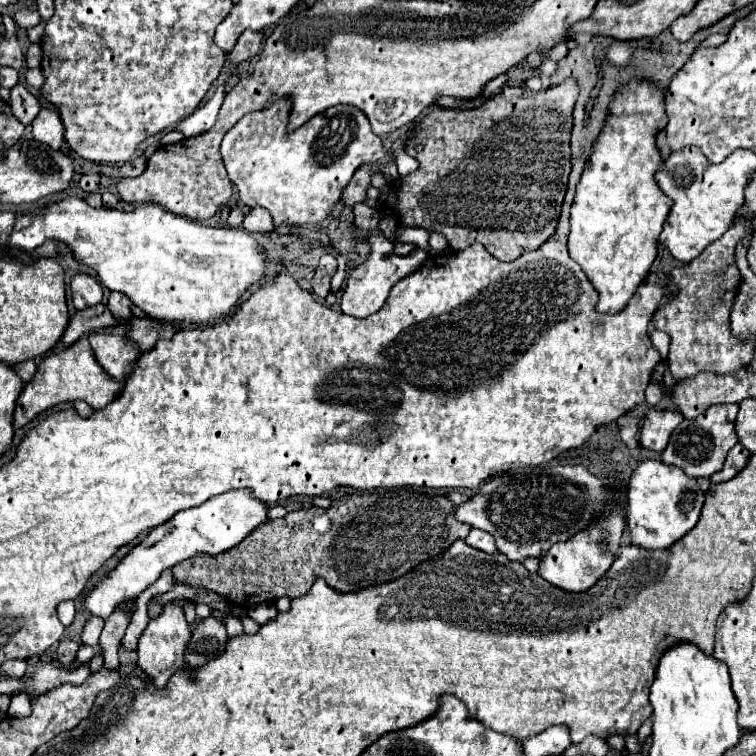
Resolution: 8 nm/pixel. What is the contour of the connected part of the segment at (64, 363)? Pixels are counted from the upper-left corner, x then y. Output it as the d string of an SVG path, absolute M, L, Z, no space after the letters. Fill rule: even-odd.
M82 336L74 346L52 354L48 358L44 358L38 364L38 370L32 378L32 382L28 382L18 398L18 406L14 412L14 428L22 428L28 422L32 422L38 414L60 404L60 402L76 402L76 400L84 400L86 404L90 404L94 410L104 408L106 404L110 404L114 398L120 396L120 392L124 390L124 384L114 382L104 368L98 364L90 342L86 336Z

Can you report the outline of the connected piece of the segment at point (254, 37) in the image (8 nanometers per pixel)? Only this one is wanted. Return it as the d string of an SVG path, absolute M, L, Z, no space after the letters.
M252 30L244 32L244 34L238 38L234 50L228 54L228 58L230 58L232 62L244 62L244 60L248 60L252 54L256 56L256 54L260 52L260 48L262 48L262 40L264 40L264 32L252 32Z

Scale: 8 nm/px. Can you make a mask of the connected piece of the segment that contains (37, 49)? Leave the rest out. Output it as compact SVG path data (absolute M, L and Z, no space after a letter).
M32 43L29 47L29 51L25 56L26 63L29 68L40 67L40 62L42 62L42 50L39 43Z

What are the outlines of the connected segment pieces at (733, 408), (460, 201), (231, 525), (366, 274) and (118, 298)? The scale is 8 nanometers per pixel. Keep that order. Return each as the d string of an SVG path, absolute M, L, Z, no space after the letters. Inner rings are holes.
M716 404L716 406L708 408L708 412L704 412L704 416L698 416L694 420L682 420L674 428L670 442L668 442L666 450L662 452L662 460L666 464L684 468L684 472L694 478L700 478L700 476L708 478L708 476L716 474L718 470L722 470L728 450L738 442L736 432L734 432L738 408L740 408L738 404Z
M568 78L562 84L550 86L550 88L540 90L540 92L532 92L526 86L522 86L522 88L520 86L516 86L516 88L504 86L500 94L496 94L494 98L490 98L490 100L486 100L480 106L470 108L470 110L434 108L434 112L428 112L418 122L420 132L406 144L406 152L410 156L414 156L420 166L414 172L410 172L406 178L398 178L392 184L392 190L396 190L396 204L392 204L392 212L396 214L398 224L400 226L418 226L418 228L424 228L428 232L440 232L448 238L448 242L454 250L464 250L464 248L480 242L500 262L510 262L510 260L516 260L526 250L536 250L540 244L544 244L554 234L558 218L560 218L560 208L564 202L566 186L568 186L568 174L572 168L572 164L570 164L570 154L572 154L570 152L570 132L572 132L572 110L574 110L576 98L578 98L578 82L574 78Z
M228 490L220 496L214 496L212 500L206 500L196 508L182 510L166 524L154 528L146 536L146 540L132 548L130 554L116 566L110 576L88 592L84 604L94 616L106 620L114 612L116 604L120 604L122 600L138 598L146 586L158 580L162 570L172 568L178 562L198 554L222 554L240 544L256 526L264 524L264 520L268 520L268 504L256 500L248 490Z
M362 202L356 204L356 208L352 208L352 210L354 210L354 222L356 222L356 226L362 228L362 230L370 230L372 252L370 252L370 256L368 256L368 260L364 264L360 264L358 268L354 268L350 272L348 286L346 286L344 296L340 300L340 308L348 316L368 318L370 314L376 314L382 308L382 304L386 302L386 298L390 294L390 288L398 280L402 280L404 276L416 272L422 266L422 262L426 260L426 254L418 248L410 256L404 256L404 258L402 256L396 256L396 254L390 254L388 256L388 240L376 230L376 210L370 208L370 206L366 206L366 204L362 204Z
M110 294L110 298L108 298L108 308L110 308L110 312L114 314L114 316L118 316L118 318L128 318L130 316L130 308L132 308L132 302L130 300L126 300L126 296L124 294Z

